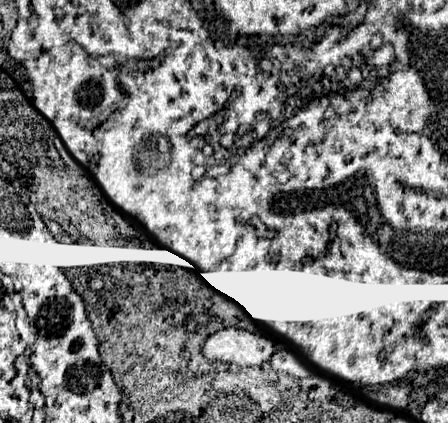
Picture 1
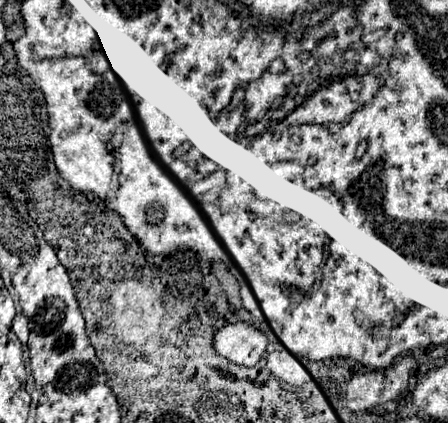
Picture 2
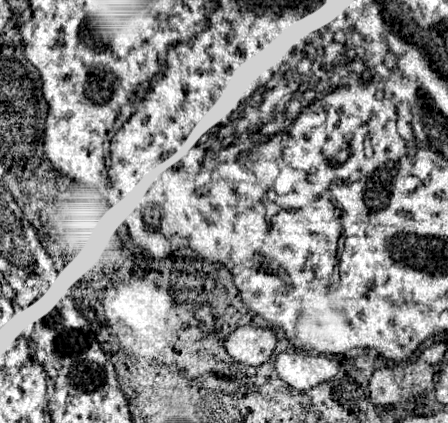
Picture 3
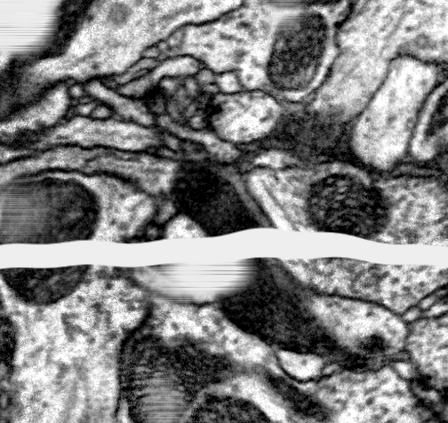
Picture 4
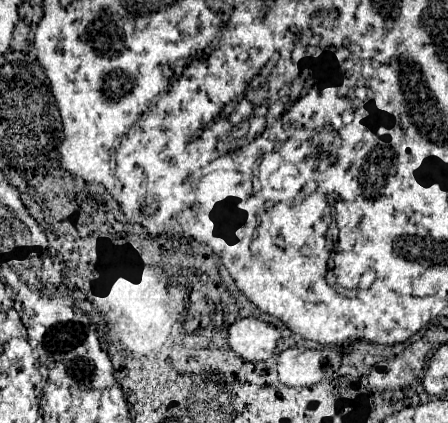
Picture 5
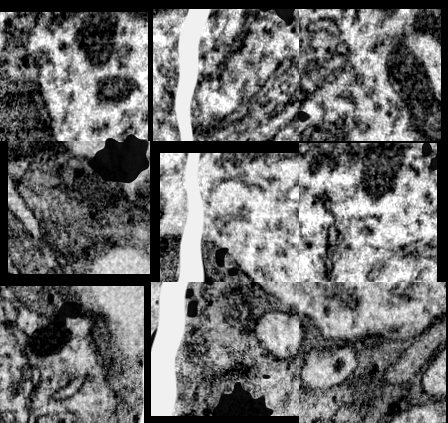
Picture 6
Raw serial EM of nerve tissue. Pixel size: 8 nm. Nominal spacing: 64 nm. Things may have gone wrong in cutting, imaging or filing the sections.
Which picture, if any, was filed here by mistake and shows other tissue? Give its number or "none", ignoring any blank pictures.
4

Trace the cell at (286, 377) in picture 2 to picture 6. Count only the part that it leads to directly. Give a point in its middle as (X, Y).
(327, 368)

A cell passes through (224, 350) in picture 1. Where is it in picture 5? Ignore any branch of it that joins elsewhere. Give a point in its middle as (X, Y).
(255, 340)

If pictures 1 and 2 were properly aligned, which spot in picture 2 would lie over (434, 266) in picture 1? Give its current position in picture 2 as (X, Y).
(443, 257)

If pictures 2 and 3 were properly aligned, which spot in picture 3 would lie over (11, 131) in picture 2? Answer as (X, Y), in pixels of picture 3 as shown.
(1, 118)

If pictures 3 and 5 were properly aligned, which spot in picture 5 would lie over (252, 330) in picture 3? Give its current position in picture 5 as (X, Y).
(247, 324)

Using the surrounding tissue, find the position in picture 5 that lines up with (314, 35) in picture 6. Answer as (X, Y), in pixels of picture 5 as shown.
(311, 25)

